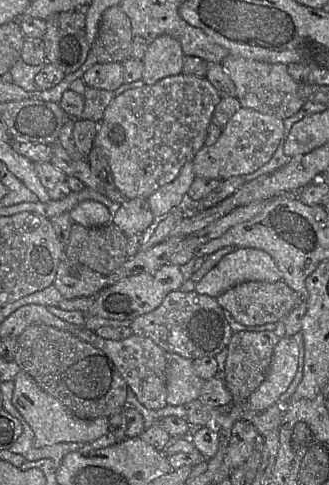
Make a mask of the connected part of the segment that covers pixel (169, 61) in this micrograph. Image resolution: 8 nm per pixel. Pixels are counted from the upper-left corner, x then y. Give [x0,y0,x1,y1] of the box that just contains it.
[142,35,185,85]

